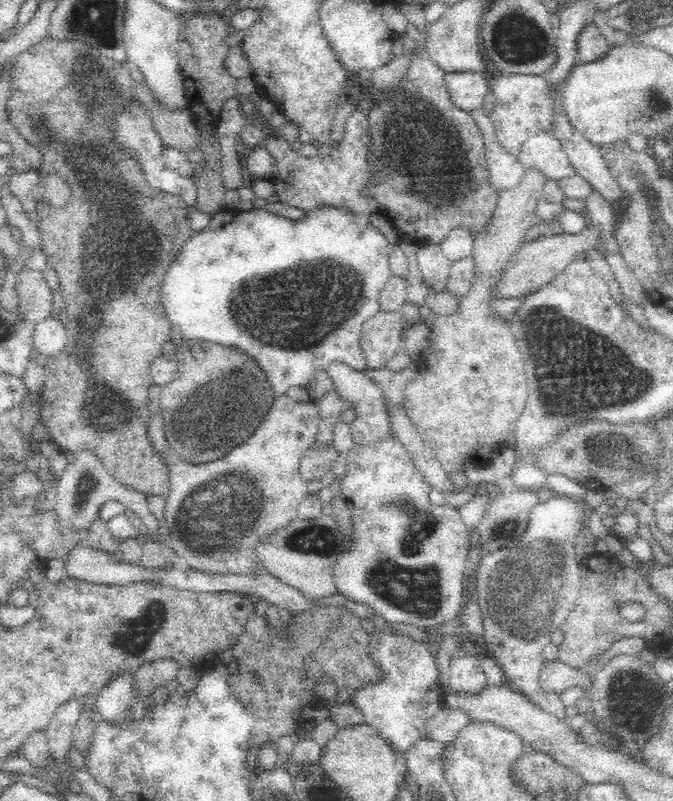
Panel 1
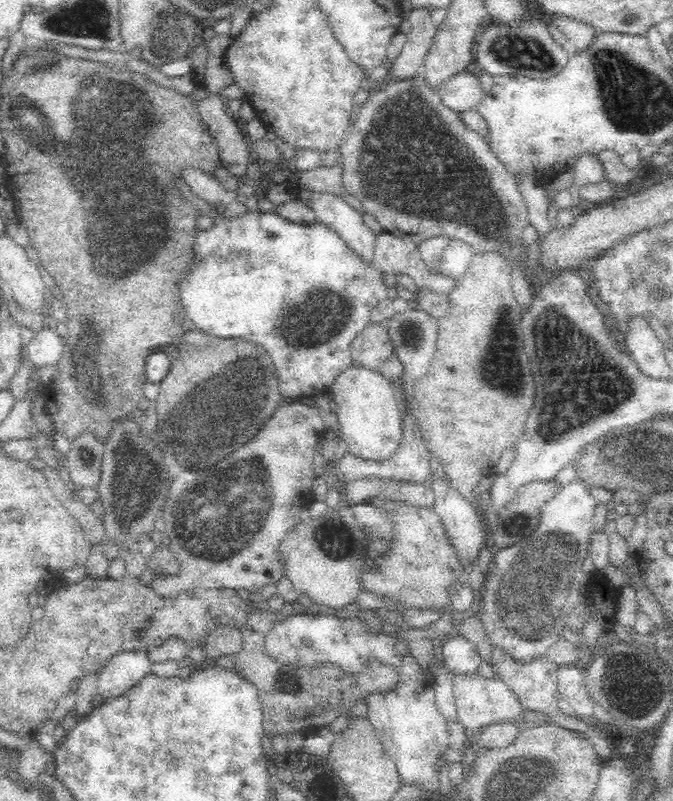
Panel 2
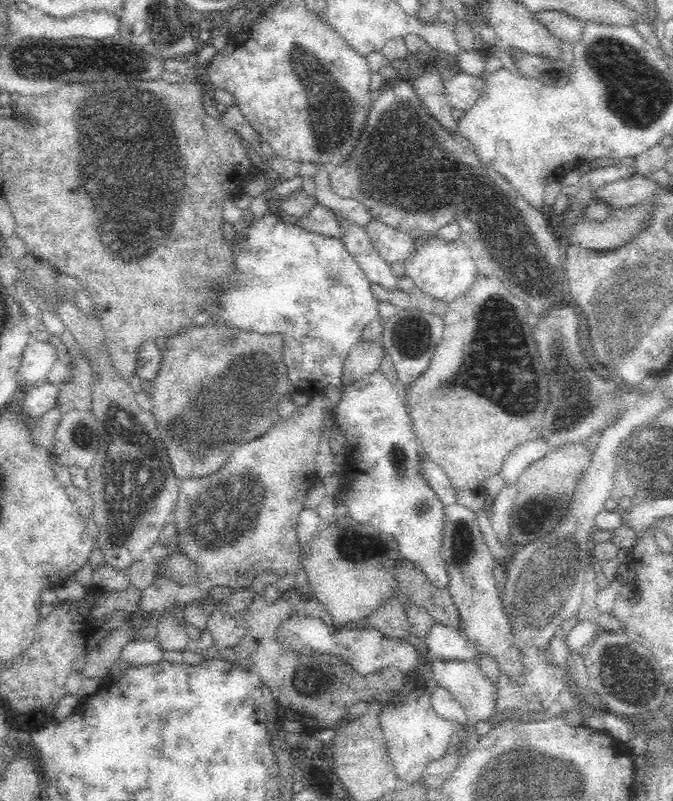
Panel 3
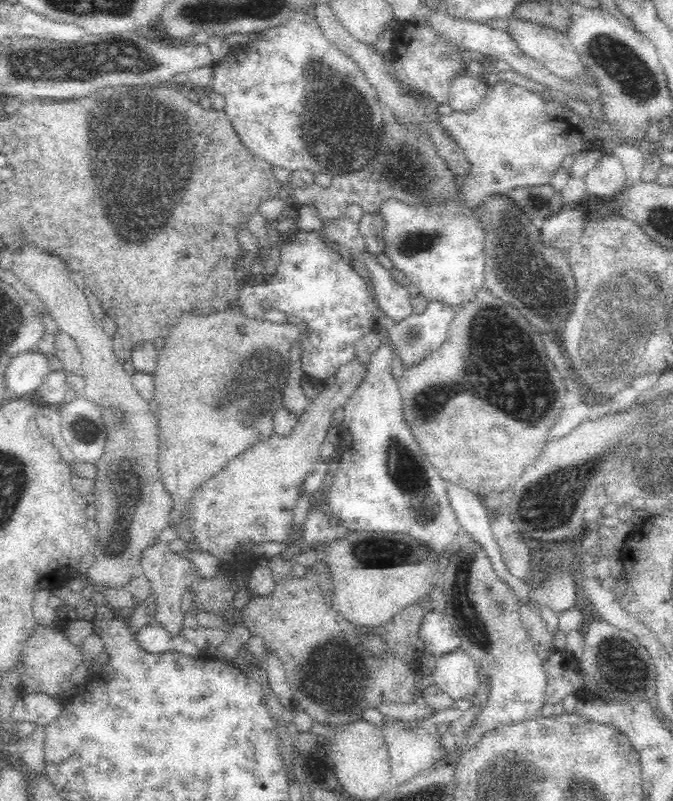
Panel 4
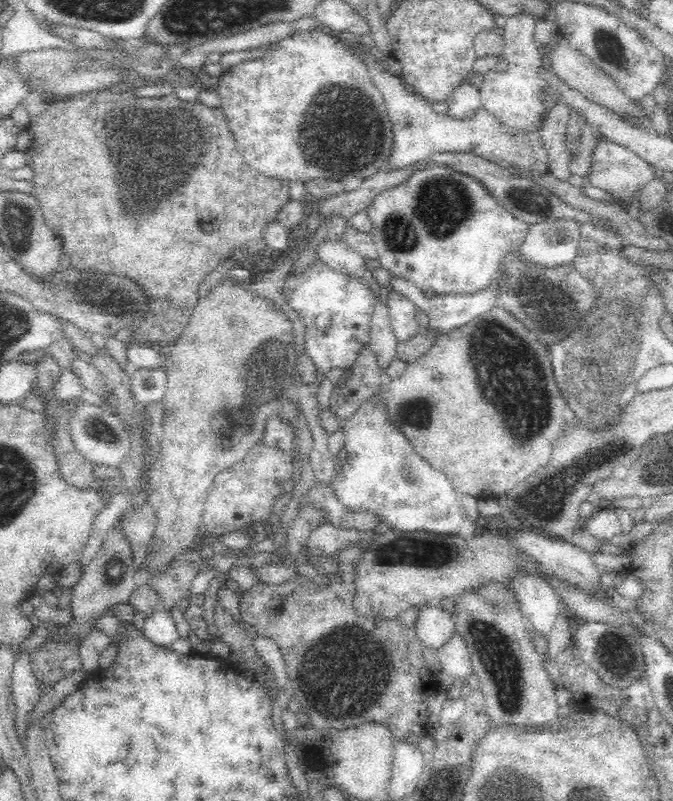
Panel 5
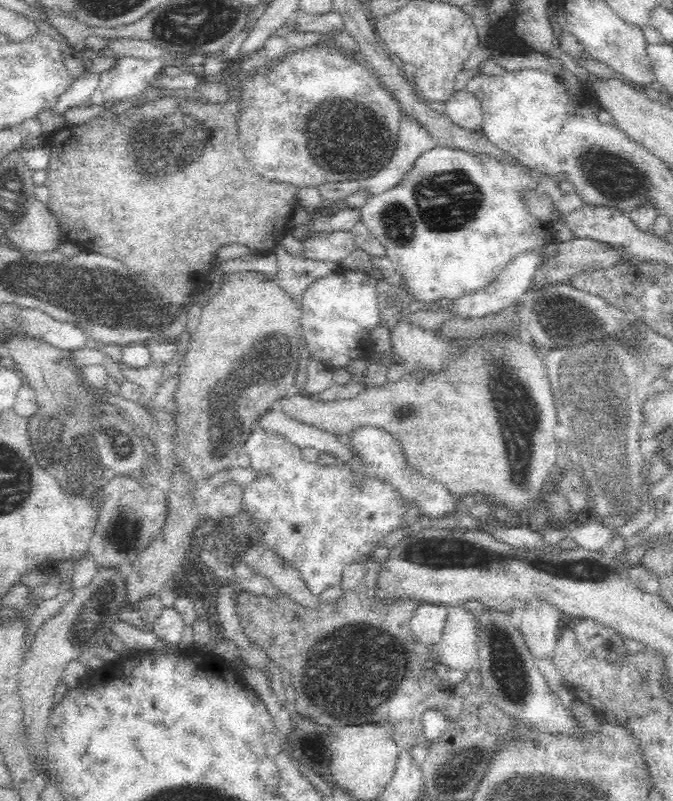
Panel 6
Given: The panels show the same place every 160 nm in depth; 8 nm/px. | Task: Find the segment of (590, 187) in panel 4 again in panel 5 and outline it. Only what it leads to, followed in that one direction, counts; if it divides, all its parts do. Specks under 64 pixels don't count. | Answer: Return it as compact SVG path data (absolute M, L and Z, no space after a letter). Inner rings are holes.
M600 138L599 146L594 150L589 180L591 181L591 186L602 188L617 201L632 196L633 191L638 189L638 186L646 184L655 175L656 171L653 166L650 166L645 160L633 154L624 146L616 144L614 141L608 140L608 138Z

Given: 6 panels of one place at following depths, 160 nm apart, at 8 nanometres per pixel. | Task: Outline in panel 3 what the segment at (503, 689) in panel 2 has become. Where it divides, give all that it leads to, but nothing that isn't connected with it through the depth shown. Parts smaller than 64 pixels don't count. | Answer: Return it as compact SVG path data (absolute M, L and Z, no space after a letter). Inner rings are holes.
M437 657L431 662L431 669L436 682L447 688L451 695L462 705L469 724L473 727L478 722L490 720L496 712L499 712L499 688L496 680L485 676L476 661L445 661Z

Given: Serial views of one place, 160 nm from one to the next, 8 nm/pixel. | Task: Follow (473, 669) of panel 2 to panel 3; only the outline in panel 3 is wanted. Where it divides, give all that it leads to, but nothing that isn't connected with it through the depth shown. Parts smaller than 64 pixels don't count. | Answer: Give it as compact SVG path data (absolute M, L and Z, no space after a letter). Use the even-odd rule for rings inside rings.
M435 624L424 637L434 657L445 661L476 661L477 646L461 632Z

